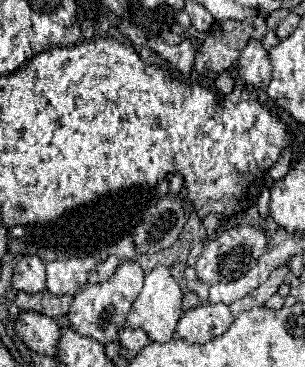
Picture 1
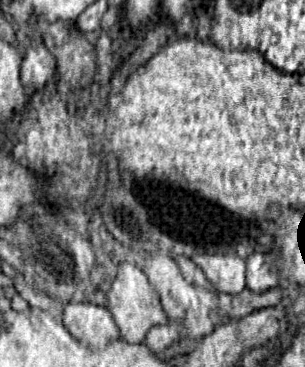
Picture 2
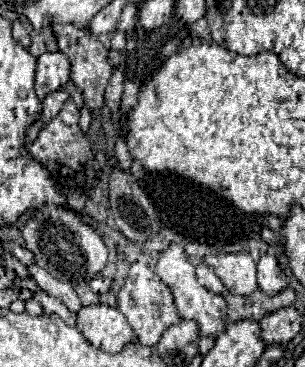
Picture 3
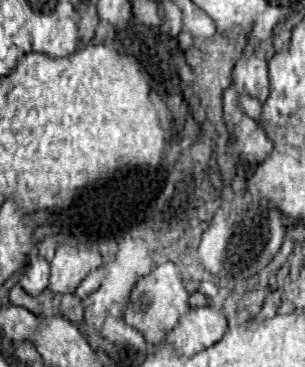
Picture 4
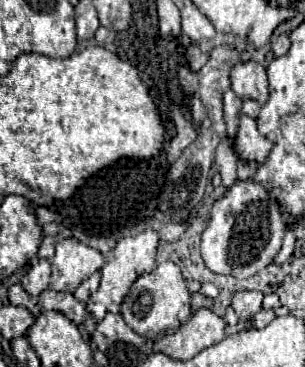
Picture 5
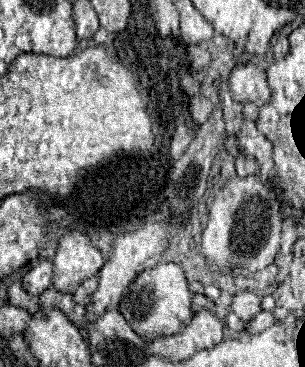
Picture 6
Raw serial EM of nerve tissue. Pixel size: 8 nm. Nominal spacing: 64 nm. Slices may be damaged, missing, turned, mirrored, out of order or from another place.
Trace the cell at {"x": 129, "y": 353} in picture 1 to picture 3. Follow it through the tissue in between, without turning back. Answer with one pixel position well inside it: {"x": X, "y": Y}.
{"x": 178, "y": 344}

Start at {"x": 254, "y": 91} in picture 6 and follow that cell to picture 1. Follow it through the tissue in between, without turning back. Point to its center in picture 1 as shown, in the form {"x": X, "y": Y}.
{"x": 255, "y": 69}

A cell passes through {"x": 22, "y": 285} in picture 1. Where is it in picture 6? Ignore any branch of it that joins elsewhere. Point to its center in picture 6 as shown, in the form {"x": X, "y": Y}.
{"x": 41, "y": 277}

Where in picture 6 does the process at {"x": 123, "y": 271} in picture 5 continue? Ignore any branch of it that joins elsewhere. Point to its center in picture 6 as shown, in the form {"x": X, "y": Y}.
{"x": 143, "y": 249}

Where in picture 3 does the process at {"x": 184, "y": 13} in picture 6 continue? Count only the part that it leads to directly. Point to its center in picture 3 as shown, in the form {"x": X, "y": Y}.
{"x": 105, "y": 21}

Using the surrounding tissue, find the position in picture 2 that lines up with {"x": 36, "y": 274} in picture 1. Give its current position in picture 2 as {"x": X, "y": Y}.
{"x": 255, "y": 272}

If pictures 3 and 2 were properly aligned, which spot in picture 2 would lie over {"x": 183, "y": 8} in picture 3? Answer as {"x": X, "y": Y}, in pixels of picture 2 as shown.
{"x": 169, "y": 6}

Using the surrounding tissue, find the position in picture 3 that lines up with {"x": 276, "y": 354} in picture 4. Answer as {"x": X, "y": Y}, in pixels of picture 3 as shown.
{"x": 28, "y": 354}

